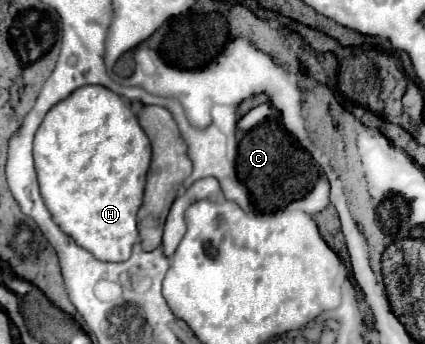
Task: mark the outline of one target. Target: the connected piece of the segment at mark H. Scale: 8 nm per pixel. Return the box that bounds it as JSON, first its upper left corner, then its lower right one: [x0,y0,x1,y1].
[33,86,150,260]

